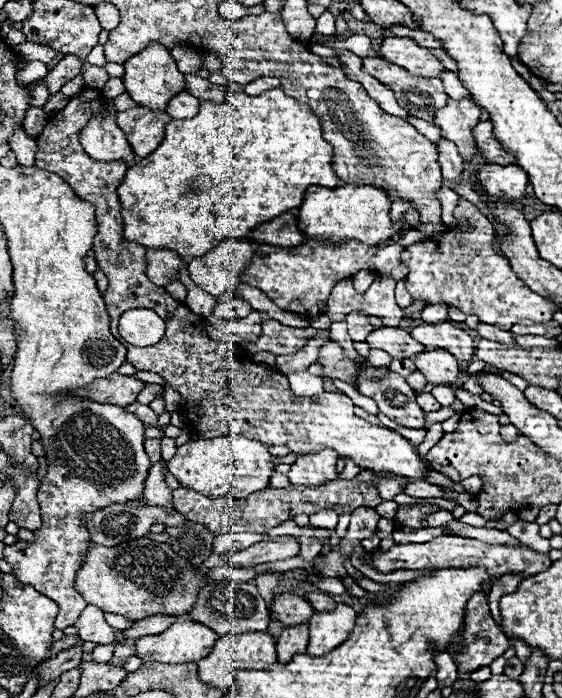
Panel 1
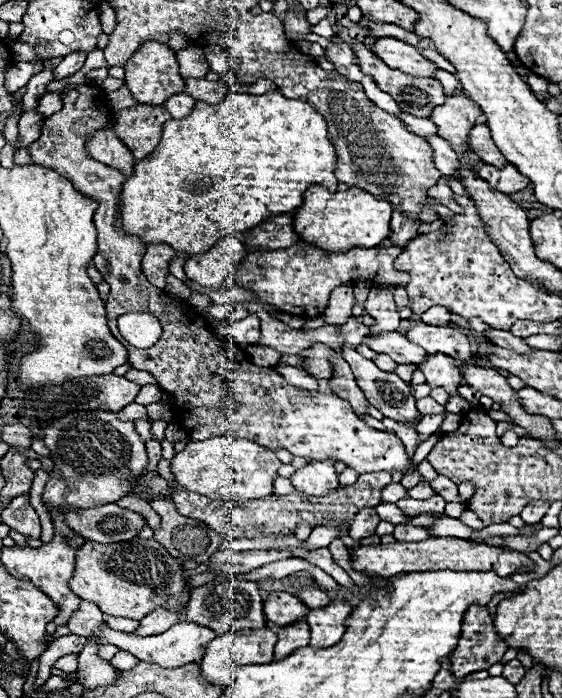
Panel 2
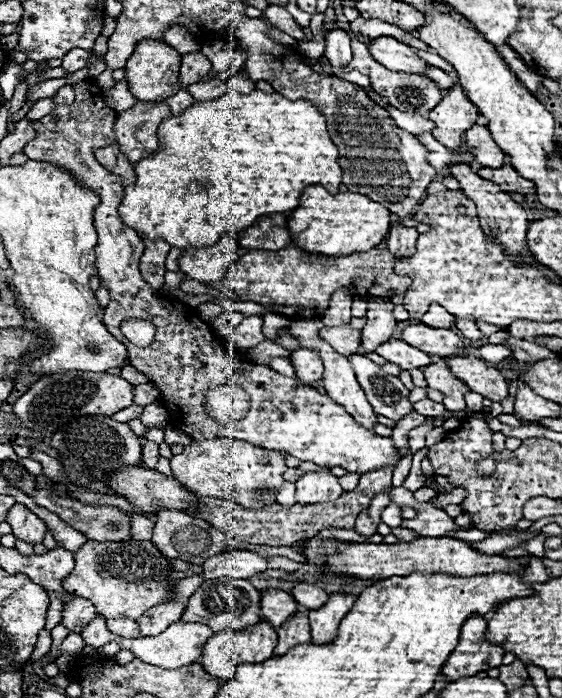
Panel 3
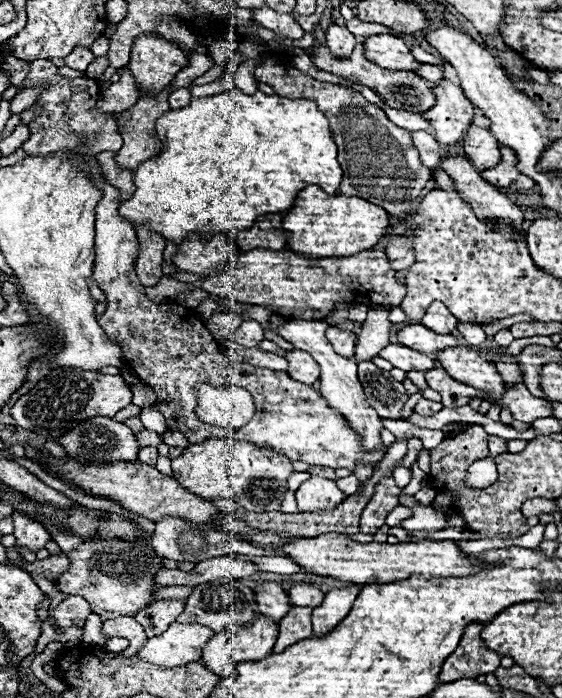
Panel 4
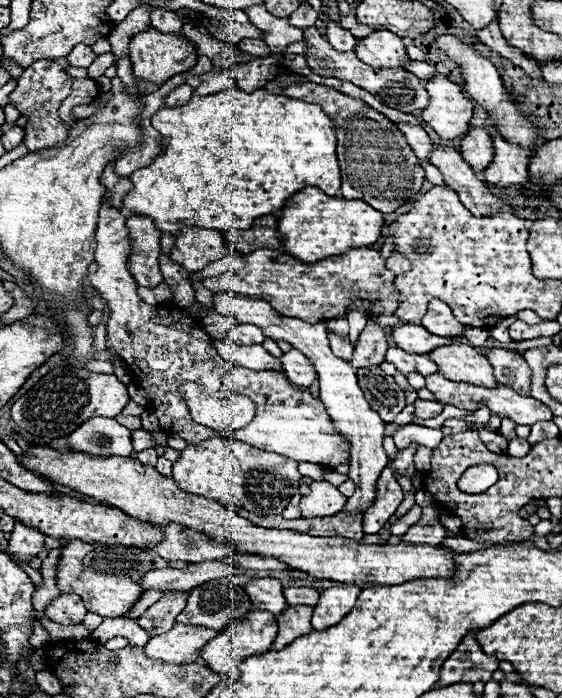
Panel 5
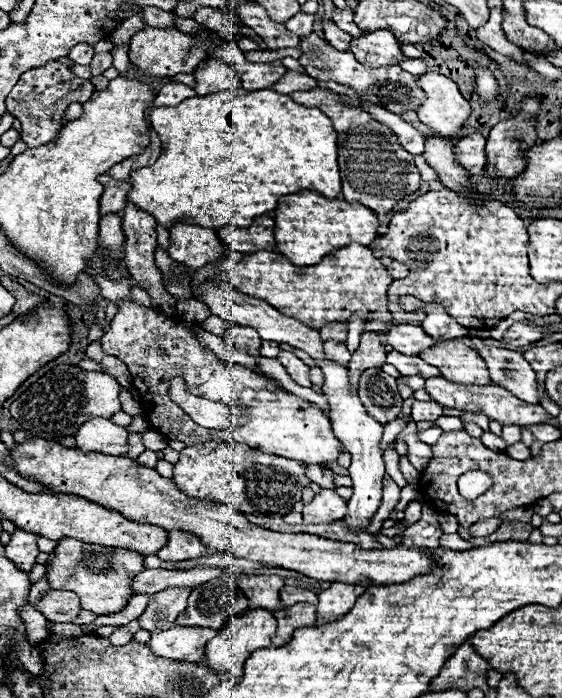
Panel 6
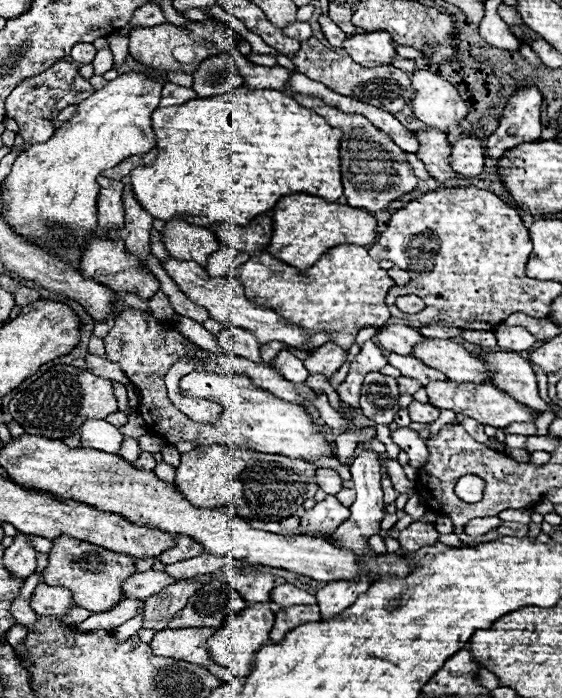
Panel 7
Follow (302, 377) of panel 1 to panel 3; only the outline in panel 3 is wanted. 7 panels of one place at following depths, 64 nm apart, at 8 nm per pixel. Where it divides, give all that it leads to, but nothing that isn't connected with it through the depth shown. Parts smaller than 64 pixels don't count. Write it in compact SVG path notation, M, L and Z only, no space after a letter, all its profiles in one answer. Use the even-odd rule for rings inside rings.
M274 358L272 362L268 362L268 366L270 366L272 370L276 370L276 372L280 372L282 376L288 376L288 378L298 380L296 370L294 370L294 366L290 364L290 360L288 360L288 358Z

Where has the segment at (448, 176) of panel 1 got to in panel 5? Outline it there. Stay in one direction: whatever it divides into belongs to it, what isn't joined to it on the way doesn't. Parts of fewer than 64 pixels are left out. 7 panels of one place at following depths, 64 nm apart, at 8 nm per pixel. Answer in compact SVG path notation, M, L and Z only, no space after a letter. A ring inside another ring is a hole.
M398 124L398 126L400 130L404 130L404 136L408 144L412 146L412 150L416 150L416 156L424 162L430 162L430 152L434 150L434 142L426 134L426 130L418 126L410 126L410 124Z

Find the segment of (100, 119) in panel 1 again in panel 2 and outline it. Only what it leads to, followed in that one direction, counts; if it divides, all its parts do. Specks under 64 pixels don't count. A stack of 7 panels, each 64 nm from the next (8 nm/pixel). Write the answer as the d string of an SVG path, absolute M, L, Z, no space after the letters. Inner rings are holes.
M106 126L102 130L96 130L88 142L86 142L86 150L92 158L108 164L108 166L116 166L122 170L122 174L130 174L132 166L134 166L134 156L132 152L126 148L126 144L116 136L116 132L112 130L112 126Z

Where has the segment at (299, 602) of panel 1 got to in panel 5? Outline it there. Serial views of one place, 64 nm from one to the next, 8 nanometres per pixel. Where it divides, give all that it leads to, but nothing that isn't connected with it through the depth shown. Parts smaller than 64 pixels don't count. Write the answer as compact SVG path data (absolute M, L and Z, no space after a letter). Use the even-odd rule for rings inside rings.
M260 578L260 580L252 580L244 586L252 598L252 604L258 610L264 612L272 612L274 616L280 616L288 604L286 598L282 594L282 584L274 578Z

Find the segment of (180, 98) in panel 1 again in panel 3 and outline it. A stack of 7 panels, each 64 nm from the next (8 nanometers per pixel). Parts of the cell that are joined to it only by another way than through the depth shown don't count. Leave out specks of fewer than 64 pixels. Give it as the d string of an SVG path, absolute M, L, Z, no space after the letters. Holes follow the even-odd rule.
M178 90L174 96L170 96L166 100L166 104L170 106L172 114L182 114L184 110L188 110L194 104L194 98L188 94L188 90Z

